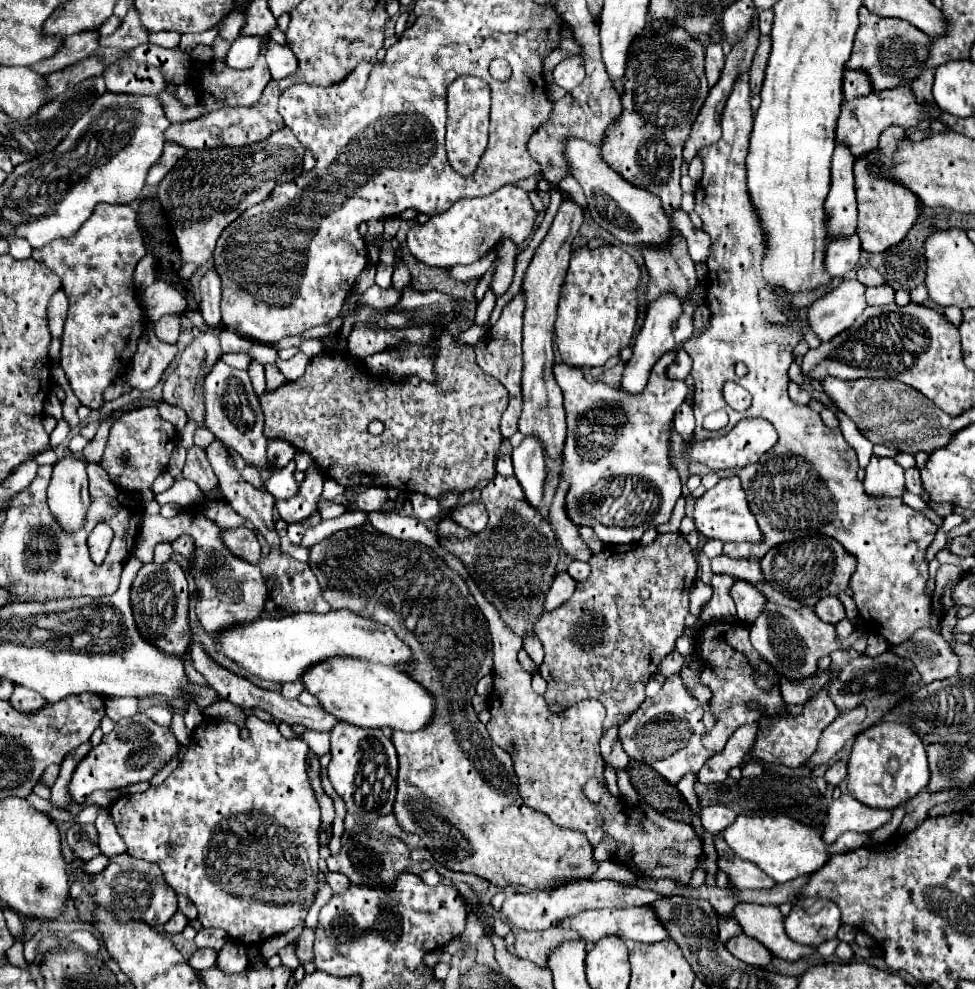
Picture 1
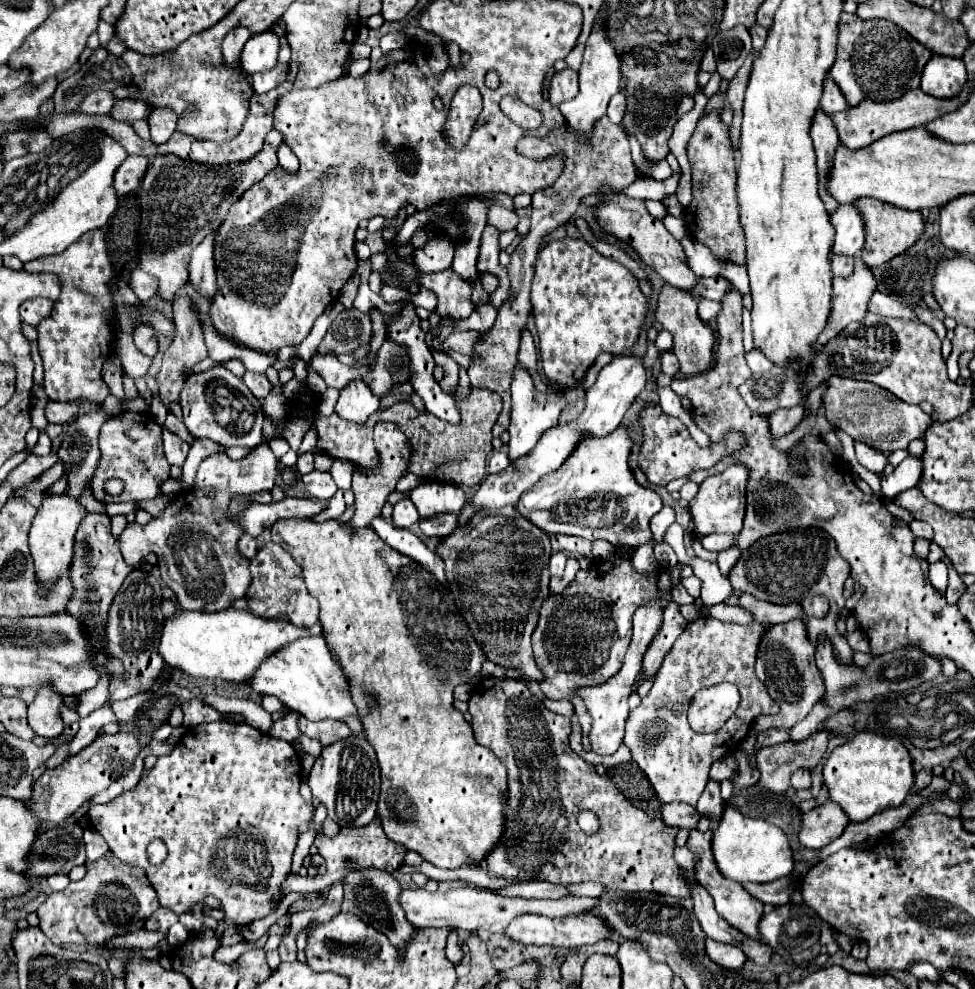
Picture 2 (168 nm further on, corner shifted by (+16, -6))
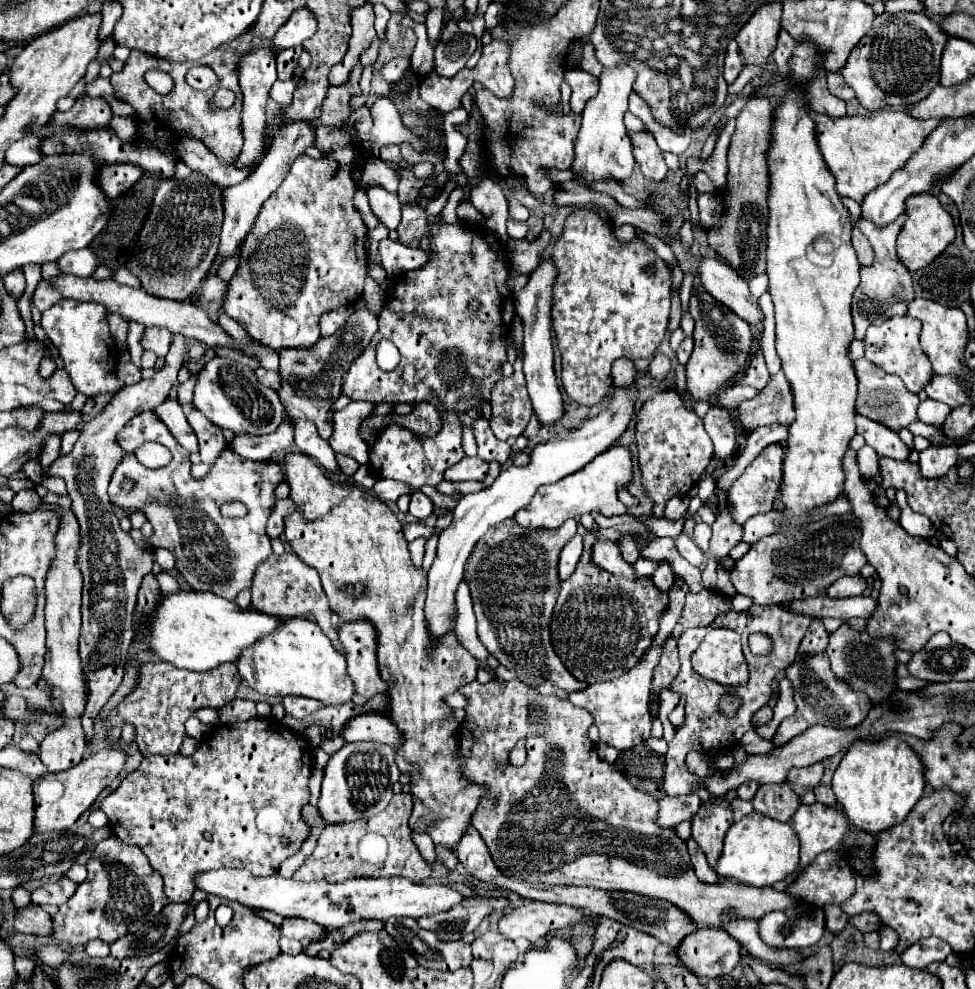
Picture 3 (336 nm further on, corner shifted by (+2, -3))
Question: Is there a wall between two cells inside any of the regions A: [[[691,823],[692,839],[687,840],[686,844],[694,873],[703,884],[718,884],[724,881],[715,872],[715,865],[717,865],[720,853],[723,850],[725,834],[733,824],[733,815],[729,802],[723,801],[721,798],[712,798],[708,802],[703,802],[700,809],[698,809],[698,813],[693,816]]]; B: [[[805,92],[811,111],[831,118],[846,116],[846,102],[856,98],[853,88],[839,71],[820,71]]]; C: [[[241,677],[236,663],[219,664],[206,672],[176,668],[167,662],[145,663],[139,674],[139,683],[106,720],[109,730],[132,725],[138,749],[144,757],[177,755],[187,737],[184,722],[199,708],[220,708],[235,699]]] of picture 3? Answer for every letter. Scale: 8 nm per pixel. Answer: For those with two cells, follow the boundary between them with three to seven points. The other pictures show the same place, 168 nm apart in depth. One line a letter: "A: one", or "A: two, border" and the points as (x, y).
A: two, border (693, 838), (705, 856), (707, 863), (714, 869)
B: two, border (826, 72), (827, 89), (845, 102)
C: one

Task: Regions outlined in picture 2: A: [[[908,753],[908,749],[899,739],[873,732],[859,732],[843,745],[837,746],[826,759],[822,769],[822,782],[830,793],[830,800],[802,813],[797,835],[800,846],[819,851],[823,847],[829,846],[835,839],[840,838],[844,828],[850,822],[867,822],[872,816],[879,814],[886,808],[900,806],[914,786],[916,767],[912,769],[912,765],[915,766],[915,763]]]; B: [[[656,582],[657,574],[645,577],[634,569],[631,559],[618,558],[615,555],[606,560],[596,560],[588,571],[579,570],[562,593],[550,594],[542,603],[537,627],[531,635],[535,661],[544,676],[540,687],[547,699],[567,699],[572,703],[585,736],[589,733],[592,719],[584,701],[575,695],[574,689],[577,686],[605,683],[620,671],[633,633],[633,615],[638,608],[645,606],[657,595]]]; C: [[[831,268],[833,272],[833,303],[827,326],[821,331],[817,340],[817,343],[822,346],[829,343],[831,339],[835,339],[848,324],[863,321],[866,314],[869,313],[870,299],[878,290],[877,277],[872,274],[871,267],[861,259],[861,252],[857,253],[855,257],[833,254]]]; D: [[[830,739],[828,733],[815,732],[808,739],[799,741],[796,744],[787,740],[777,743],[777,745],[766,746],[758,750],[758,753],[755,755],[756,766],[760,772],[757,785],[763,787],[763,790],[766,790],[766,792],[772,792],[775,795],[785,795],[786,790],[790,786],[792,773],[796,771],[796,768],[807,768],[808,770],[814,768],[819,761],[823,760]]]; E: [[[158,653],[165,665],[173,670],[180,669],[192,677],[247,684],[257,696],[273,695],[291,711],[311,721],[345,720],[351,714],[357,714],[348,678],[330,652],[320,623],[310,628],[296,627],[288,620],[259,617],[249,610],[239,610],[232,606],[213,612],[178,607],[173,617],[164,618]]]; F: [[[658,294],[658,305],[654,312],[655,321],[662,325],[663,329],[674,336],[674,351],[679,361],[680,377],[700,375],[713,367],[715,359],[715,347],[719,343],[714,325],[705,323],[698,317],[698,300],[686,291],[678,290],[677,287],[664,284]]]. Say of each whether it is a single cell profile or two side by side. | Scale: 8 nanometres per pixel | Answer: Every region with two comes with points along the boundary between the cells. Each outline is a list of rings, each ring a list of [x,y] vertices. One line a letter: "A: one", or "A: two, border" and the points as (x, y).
A: two, border (830, 800), (843, 810), (843, 813), (850, 821)
B: one
C: two, border (853, 257), (855, 263), (849, 275), (833, 276)
D: one
E: two, border (322, 635), (302, 636), (273, 650), (256, 666), (246, 681), (247, 683)
F: one

